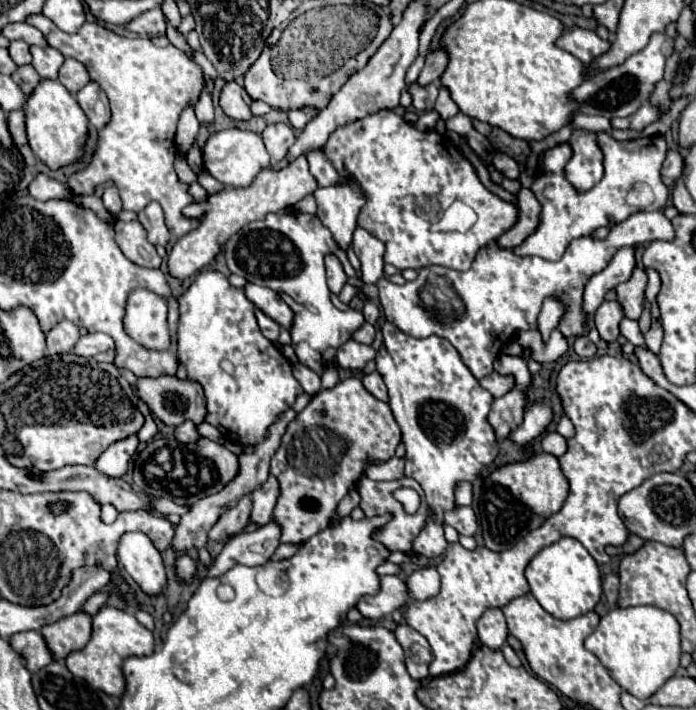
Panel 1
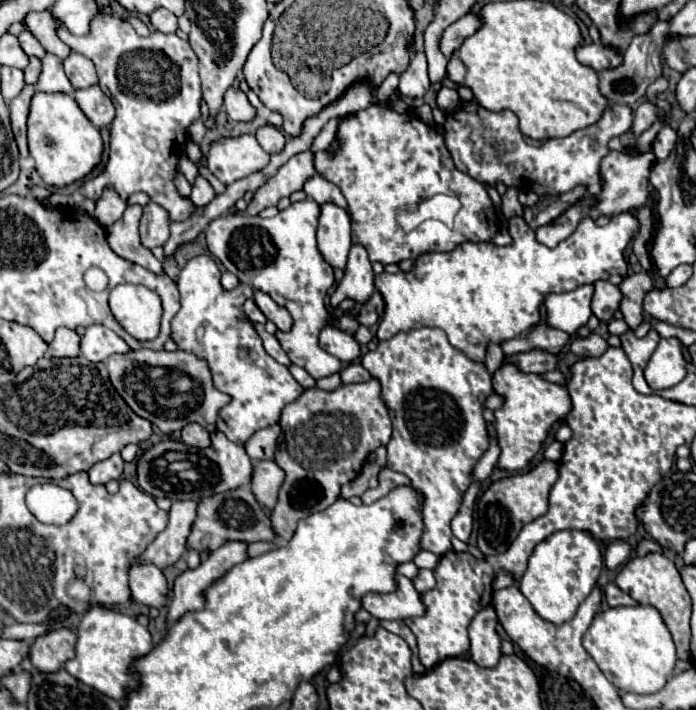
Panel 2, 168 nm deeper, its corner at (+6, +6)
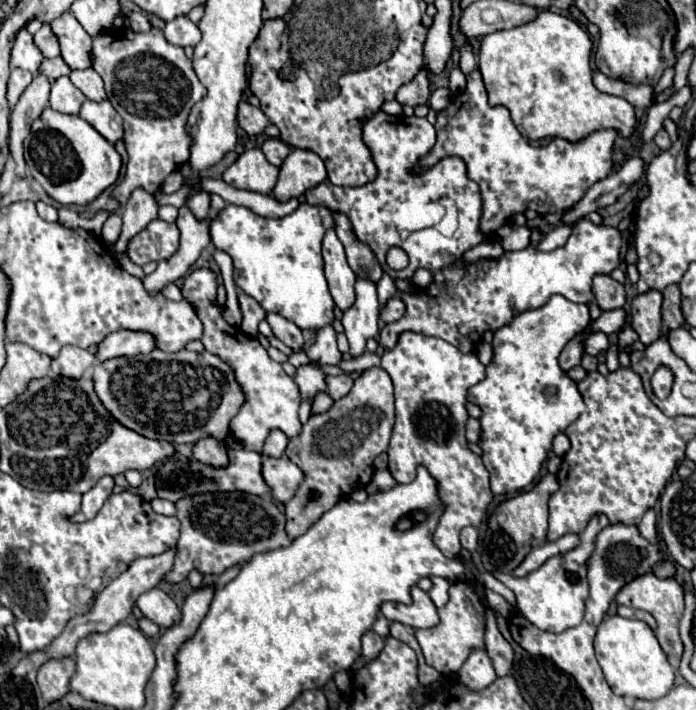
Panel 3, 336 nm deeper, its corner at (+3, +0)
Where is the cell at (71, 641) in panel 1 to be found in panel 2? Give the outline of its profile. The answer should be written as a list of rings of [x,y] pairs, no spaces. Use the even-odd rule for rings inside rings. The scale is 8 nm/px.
[[[63,625],[53,627],[45,635],[39,635],[31,645],[29,657],[33,667],[43,673],[59,671],[67,659],[73,659],[75,643],[77,643],[75,631]]]

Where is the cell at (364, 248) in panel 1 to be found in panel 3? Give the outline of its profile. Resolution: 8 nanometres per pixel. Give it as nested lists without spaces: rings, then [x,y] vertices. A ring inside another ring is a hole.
[[[356,281],[356,303],[344,311],[342,327],[350,345],[350,357],[360,357],[366,351],[366,341],[378,335],[378,297],[372,281]]]

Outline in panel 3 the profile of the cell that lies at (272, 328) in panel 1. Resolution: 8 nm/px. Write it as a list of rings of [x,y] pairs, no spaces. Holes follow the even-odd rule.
[[[242,291],[238,295],[238,303],[240,303],[240,311],[242,311],[242,325],[240,325],[240,329],[248,337],[258,337],[258,323],[266,317],[264,309],[260,309],[260,305],[256,305],[256,301],[252,301],[252,297],[248,297]]]

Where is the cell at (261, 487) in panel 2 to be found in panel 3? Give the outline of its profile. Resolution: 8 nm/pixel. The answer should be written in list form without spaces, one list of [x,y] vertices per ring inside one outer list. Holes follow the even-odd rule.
[[[286,455],[282,457],[264,457],[262,461],[262,475],[272,489],[272,497],[280,503],[286,503],[294,497],[300,481],[304,481],[302,469],[292,463]]]

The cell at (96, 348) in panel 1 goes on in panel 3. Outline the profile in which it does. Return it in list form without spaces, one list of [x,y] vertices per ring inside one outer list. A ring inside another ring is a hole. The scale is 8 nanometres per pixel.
[[[116,331],[108,335],[98,345],[98,359],[106,361],[112,357],[132,357],[140,353],[150,353],[156,349],[152,333],[140,333],[140,331]]]

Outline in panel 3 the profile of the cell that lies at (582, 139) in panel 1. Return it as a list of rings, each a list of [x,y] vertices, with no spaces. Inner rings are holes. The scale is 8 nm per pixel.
[[[478,67],[466,75],[464,91],[452,95],[450,105],[438,113],[434,127],[438,133],[436,145],[428,157],[420,157],[416,173],[430,169],[444,157],[462,157],[468,167],[468,177],[474,179],[482,191],[480,233],[484,233],[484,237],[494,237],[502,225],[526,209],[548,215],[576,205],[596,181],[608,177],[612,171],[616,131],[596,131],[576,145],[566,139],[552,139],[548,145],[532,147],[512,123],[506,107],[488,105],[488,91]]]

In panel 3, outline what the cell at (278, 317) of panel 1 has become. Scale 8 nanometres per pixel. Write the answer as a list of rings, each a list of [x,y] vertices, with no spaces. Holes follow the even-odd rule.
[[[268,313],[268,315],[266,315],[266,321],[270,323],[274,335],[276,335],[286,347],[290,347],[294,353],[300,353],[300,351],[302,351],[304,335],[302,335],[302,331],[300,331],[292,321],[280,317],[278,313]]]

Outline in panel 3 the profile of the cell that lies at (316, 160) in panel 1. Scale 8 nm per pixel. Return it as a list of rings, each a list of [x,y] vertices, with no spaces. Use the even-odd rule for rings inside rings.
[[[334,213],[334,219],[336,219],[336,235],[346,249],[348,265],[352,267],[356,277],[378,283],[380,277],[384,275],[384,271],[382,271],[378,259],[374,257],[374,251],[368,249],[368,245],[358,241],[358,237],[352,233],[352,227],[350,227],[350,221],[346,215]]]

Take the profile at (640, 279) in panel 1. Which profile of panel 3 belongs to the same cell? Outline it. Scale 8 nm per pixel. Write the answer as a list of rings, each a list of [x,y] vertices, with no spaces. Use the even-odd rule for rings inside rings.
[[[648,291],[632,301],[632,329],[648,347],[662,335],[662,293]]]

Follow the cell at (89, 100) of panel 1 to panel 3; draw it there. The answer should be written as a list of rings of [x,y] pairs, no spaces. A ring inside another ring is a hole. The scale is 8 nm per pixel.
[[[84,101],[80,117],[88,121],[106,141],[116,143],[118,139],[122,139],[122,117],[116,113],[110,101]]]

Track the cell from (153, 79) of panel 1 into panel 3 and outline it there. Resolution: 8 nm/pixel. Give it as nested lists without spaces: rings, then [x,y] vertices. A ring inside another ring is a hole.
[[[150,27],[148,33],[112,29],[94,37],[92,67],[104,79],[108,101],[124,119],[124,143],[130,161],[126,177],[114,189],[114,197],[126,203],[138,187],[156,193],[164,179],[180,169],[190,155],[186,119],[190,109],[206,95],[192,69],[192,61],[184,55],[182,47],[170,45],[158,27]]]

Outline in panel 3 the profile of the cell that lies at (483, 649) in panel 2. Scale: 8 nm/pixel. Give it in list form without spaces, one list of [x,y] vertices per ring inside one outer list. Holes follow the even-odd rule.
[[[484,649],[472,651],[470,657],[460,667],[460,671],[456,673],[456,681],[460,681],[460,685],[464,685],[466,689],[472,689],[472,691],[480,691],[480,689],[488,687],[494,679],[496,679],[494,667]]]

